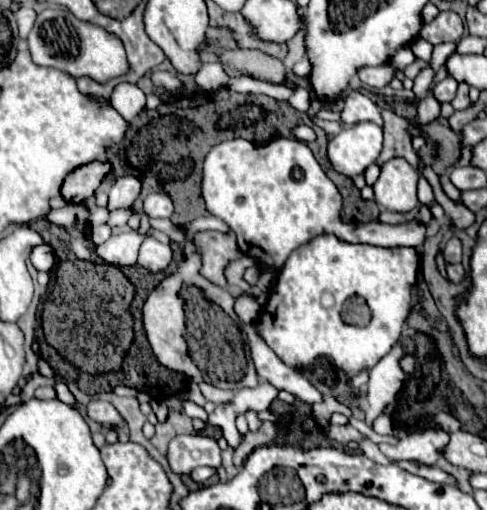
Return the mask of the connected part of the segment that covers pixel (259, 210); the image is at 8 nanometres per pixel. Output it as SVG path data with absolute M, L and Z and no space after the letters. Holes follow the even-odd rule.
M241 138L217 144L205 158L201 190L203 198L207 198L207 210L235 232L239 250L255 258L263 270L281 270L297 246L321 234L337 236L349 244L385 248L423 248L425 240L425 226L419 222L399 226L383 222L345 224L339 218L341 208L333 204L333 194L339 194L337 186L325 176L311 148L293 138L277 138L265 146ZM295 170L301 174L299 180L293 178Z

